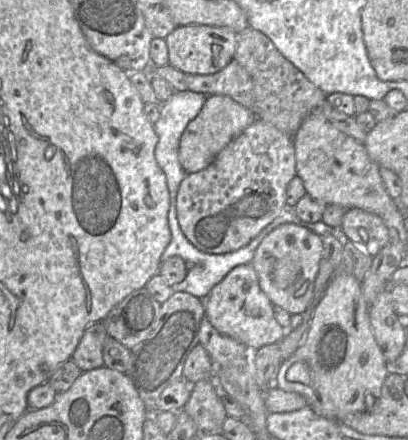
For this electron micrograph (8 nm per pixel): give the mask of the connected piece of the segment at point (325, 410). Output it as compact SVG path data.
M334 274L315 308L305 341L292 356L282 362L275 385L284 391L303 396L316 415L341 420L348 414L371 408L390 371L371 328L369 306L363 296L361 282L350 274Z

